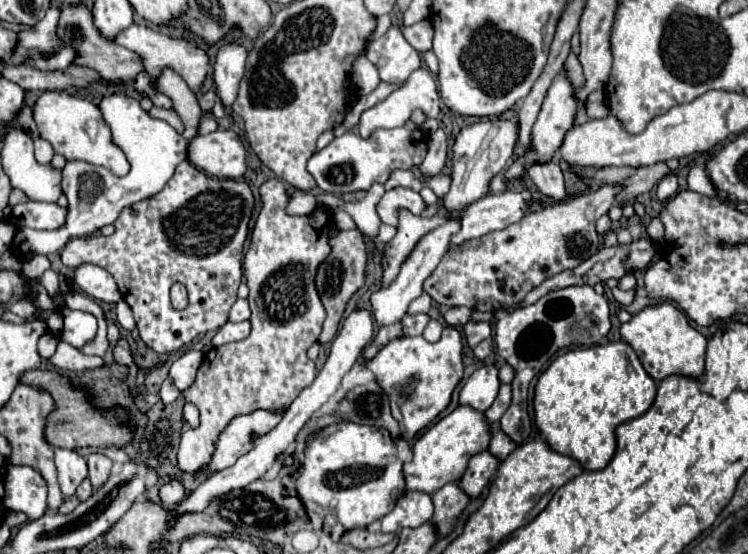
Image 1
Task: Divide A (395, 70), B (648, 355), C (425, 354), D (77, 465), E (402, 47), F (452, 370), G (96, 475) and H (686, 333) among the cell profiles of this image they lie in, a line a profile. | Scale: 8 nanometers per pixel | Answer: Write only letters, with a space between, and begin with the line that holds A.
A E
B H
C F
D
G

